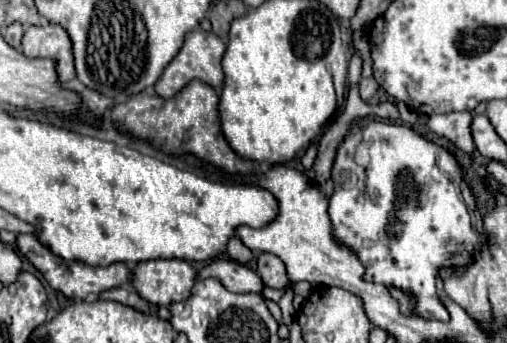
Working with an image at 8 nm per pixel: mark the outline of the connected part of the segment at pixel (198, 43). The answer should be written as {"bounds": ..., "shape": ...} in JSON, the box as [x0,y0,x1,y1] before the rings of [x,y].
{"bounds":[156,30,226,100],"shape":[[[194,30],[186,36],[186,44],[182,46],[182,50],[178,52],[178,56],[166,66],[164,74],[160,76],[160,80],[156,82],[156,94],[170,100],[172,96],[176,96],[176,92],[180,92],[184,86],[188,86],[192,80],[202,80],[212,88],[222,88],[224,84],[224,72],[220,66],[220,60],[226,52],[224,42],[218,36],[210,36],[212,32],[204,32],[204,30]]]}

